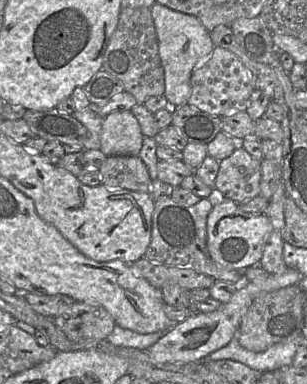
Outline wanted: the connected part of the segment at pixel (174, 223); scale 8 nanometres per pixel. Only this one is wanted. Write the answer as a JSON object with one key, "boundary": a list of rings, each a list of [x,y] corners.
{"boundary":[[[213,187],[208,198],[201,199],[194,205],[184,205],[175,201],[168,195],[161,195],[155,200],[152,216],[152,236],[150,244],[143,258],[152,263],[169,267],[182,267],[193,269],[197,272],[211,276],[217,281],[226,281],[242,284],[246,279],[243,271],[228,269],[212,260],[207,248],[207,217],[214,203],[221,196],[219,190]]]}

